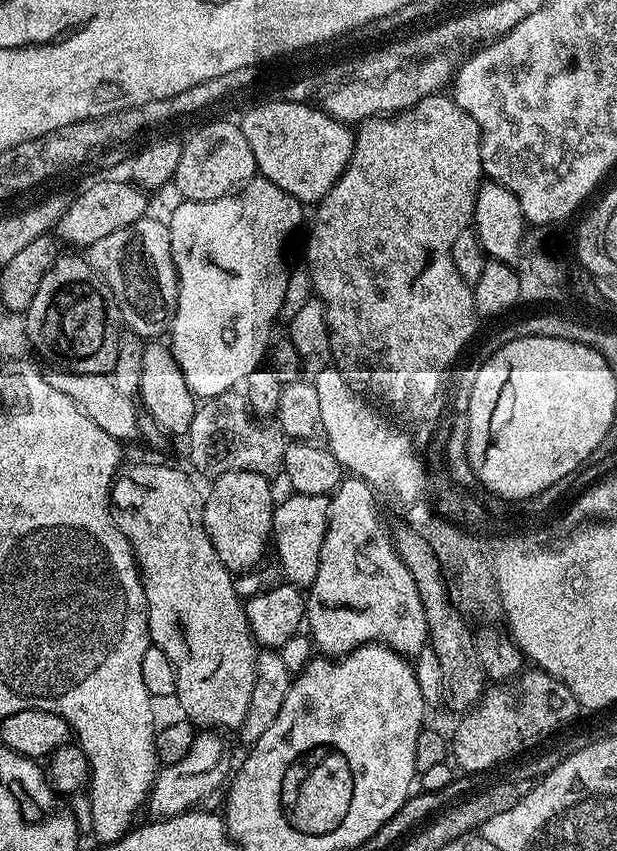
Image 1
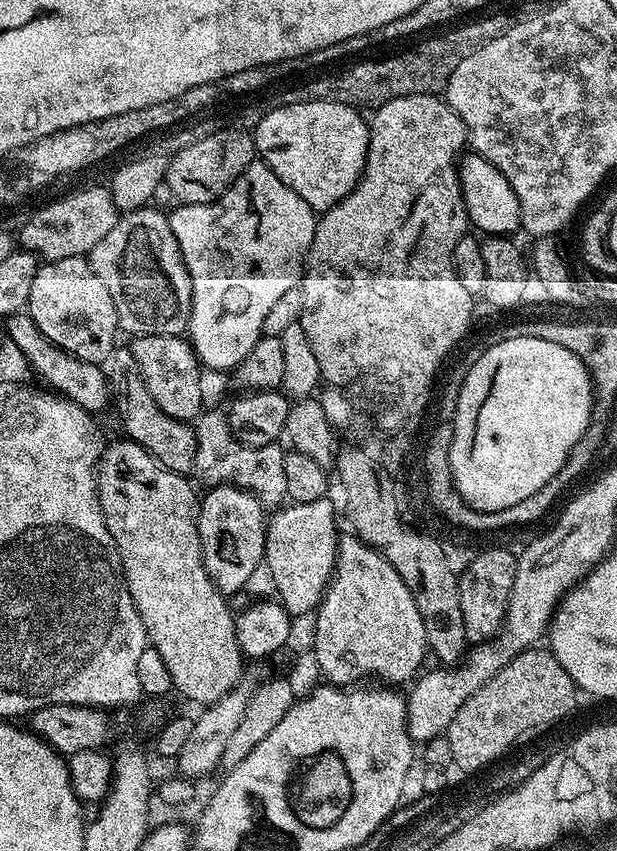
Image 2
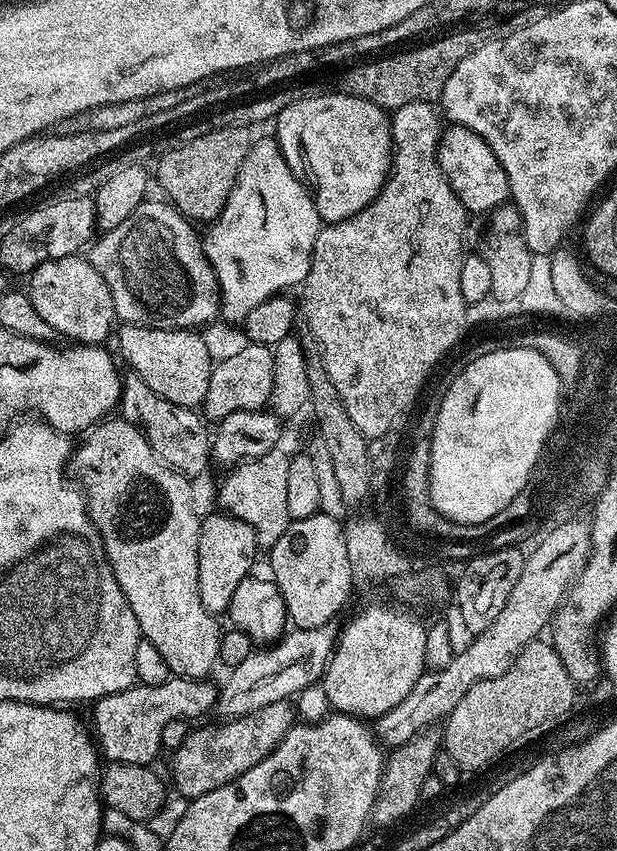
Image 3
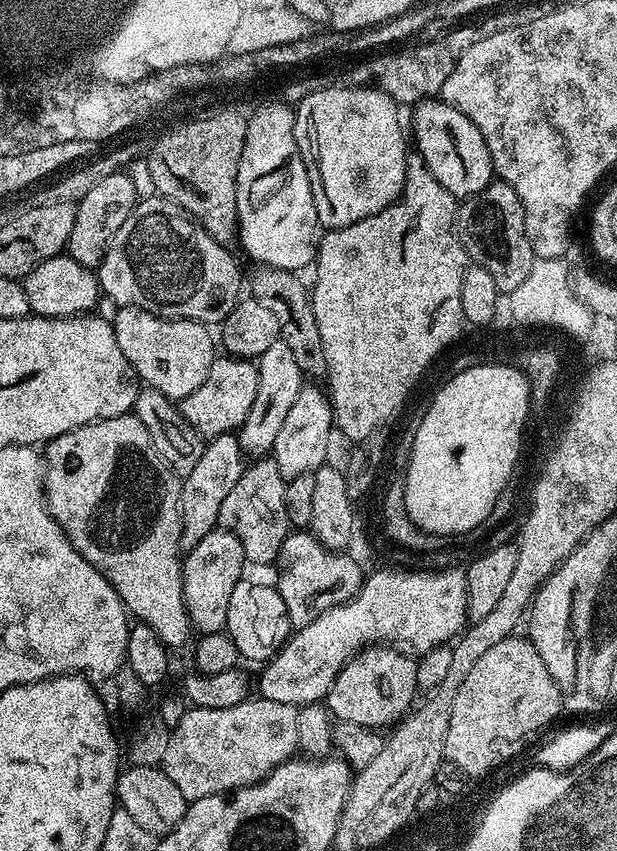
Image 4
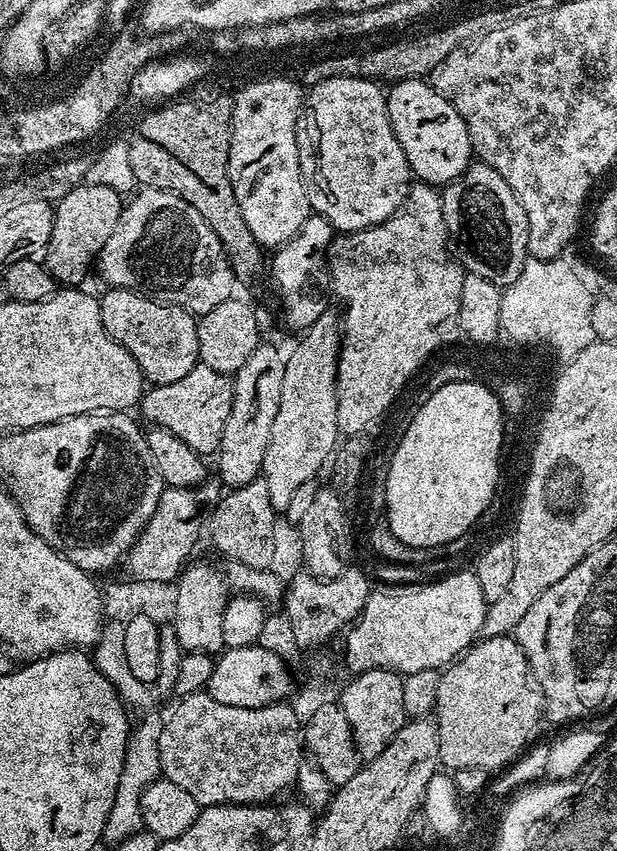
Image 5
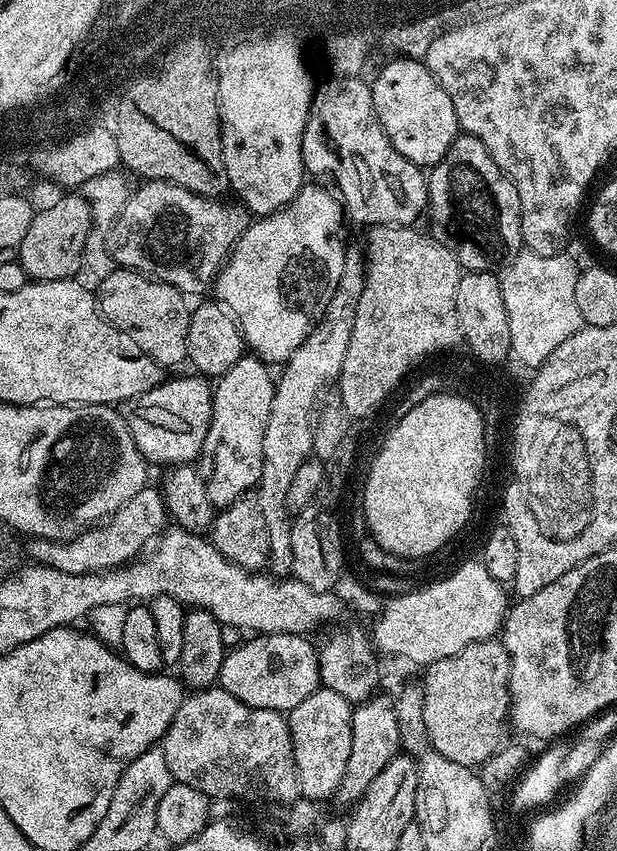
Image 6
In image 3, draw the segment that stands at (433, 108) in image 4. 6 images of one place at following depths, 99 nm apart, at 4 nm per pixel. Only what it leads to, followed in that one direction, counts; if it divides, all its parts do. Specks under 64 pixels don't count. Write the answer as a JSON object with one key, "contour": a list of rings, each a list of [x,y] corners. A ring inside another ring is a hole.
{"contour":[[[461,124],[445,127],[440,143],[436,146],[436,160],[442,174],[446,174],[454,194],[458,194],[462,206],[469,214],[486,214],[509,199],[506,170],[502,170],[498,158],[494,158],[494,150],[490,150],[490,146],[486,146],[486,142],[469,128]]]}

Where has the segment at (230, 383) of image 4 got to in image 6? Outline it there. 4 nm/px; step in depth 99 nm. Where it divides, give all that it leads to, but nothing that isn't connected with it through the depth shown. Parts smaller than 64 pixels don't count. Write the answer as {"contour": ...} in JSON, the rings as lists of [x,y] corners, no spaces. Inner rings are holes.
{"contour":[[[199,375],[184,376],[181,380],[165,379],[153,392],[147,392],[127,401],[122,415],[138,450],[149,465],[191,465],[199,461],[202,442],[212,417],[213,385]]]}

